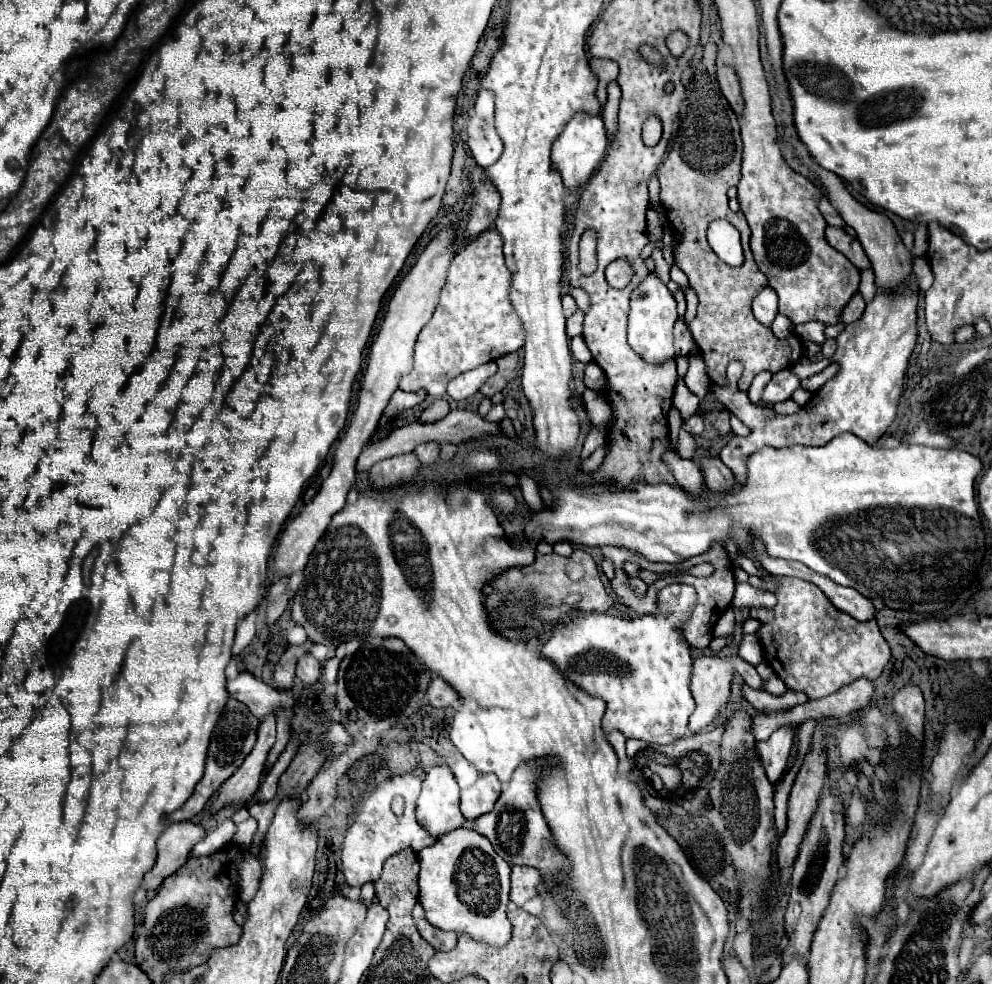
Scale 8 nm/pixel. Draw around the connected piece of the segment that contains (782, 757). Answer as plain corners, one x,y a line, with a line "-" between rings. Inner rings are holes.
798,724
780,726
768,740
758,742
756,748
770,782
778,782
782,778
788,756
790,756
790,748
796,740
796,730
798,730

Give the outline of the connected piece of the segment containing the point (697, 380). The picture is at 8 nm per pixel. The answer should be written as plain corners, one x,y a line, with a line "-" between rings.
690,356
690,366
688,366
688,372
686,372
684,380
686,380
688,390
694,392
700,398
704,398
704,394
710,390
712,380
708,378
706,366
704,366
704,362
702,362
700,356

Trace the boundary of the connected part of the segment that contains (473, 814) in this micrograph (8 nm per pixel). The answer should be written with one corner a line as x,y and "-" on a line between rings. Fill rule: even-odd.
480,774
478,782
460,794
460,810
464,818
474,820
490,812
500,796
500,782
494,774

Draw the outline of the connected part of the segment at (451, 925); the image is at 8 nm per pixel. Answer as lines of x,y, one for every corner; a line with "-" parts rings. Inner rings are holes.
458,828
440,836
434,846
418,852
420,860
420,904
426,910
426,920
448,932
468,932
474,940
490,946
506,946
512,936
508,920
510,902
510,864
502,860
486,836
-
468,892
468,902
466,902

